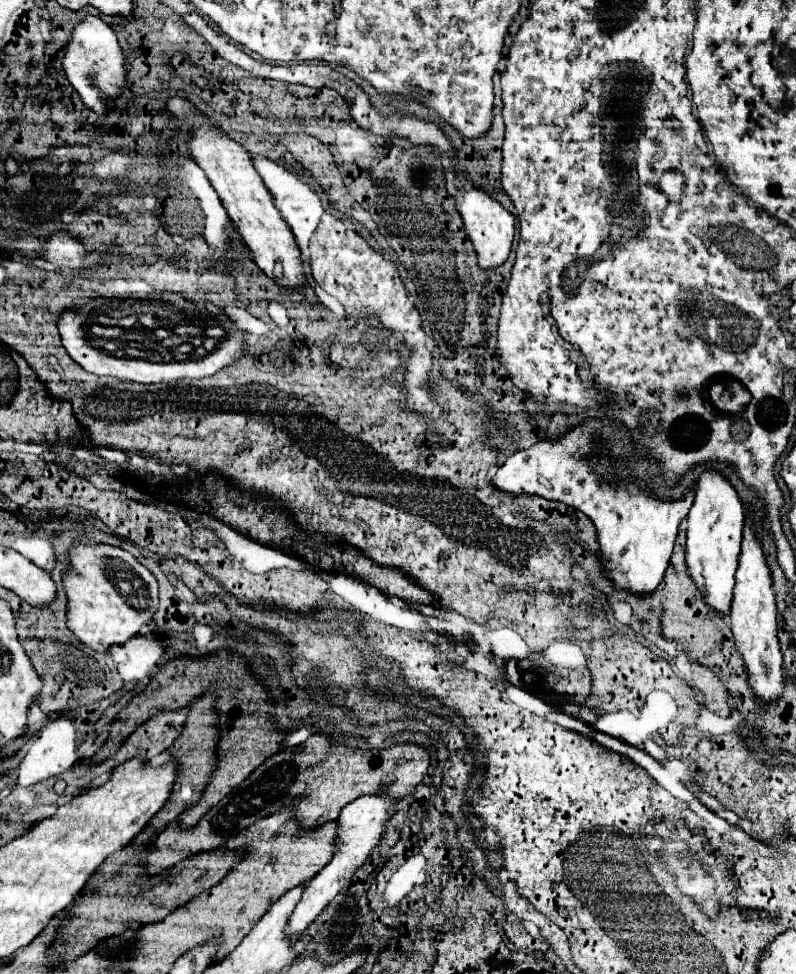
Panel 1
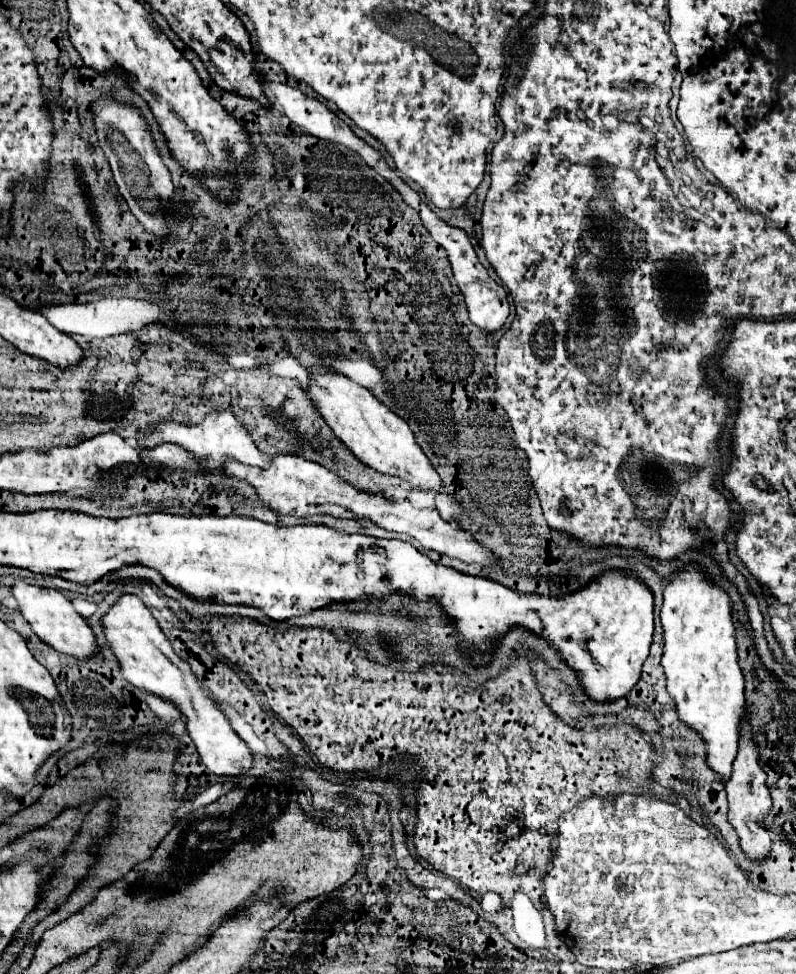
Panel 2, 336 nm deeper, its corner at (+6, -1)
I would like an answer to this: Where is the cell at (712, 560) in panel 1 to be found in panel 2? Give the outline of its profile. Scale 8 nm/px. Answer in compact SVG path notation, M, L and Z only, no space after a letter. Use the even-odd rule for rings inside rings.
M689 564L673 576L663 598L661 666L667 678L667 692L675 702L677 718L695 730L707 744L707 766L719 774L721 782L727 782L731 778L733 760L739 750L741 726L745 722L743 672L737 664L729 596L719 586L713 586L697 564Z

